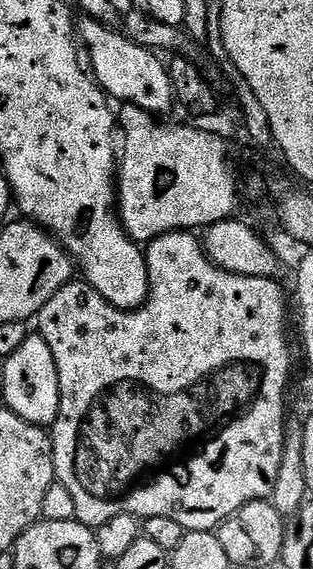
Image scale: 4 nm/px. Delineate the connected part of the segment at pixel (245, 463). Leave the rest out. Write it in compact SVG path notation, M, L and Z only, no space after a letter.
M177 232L174 234L163 234L160 238L155 238L147 243L144 255L148 265L148 299L138 310L120 310L112 306L83 280L73 280L68 282L61 290L54 292L50 300L40 310L38 315L38 333L44 337L46 344L50 344L50 352L54 352L54 364L58 364L58 384L60 385L60 407L56 422L50 428L52 439L52 455L54 456L54 468L56 469L56 481L61 482L70 492L74 500L76 509L75 521L83 526L98 528L106 524L106 520L114 520L114 516L129 514L141 520L153 518L154 516L166 516L169 520L174 520L177 524L182 524L185 532L190 530L210 530L215 531L224 523L227 518L234 516L238 508L242 508L251 502L271 499L274 492L274 480L278 480L278 468L282 468L282 448L284 447L284 435L286 433L286 417L284 418L284 397L288 394L288 373L292 370L292 354L288 351L288 302L284 299L284 290L279 286L279 281L271 278L251 278L250 276L238 276L231 274L214 265L204 252L203 241L195 233Z

